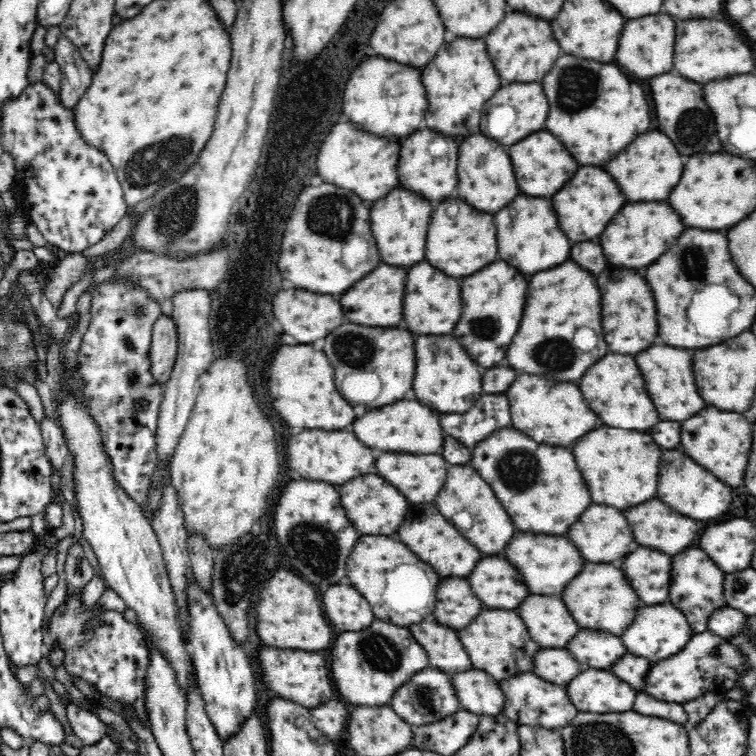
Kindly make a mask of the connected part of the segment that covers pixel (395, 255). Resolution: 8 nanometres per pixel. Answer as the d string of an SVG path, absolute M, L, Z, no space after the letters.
M392 190L386 198L374 202L369 216L372 222L372 232L378 244L380 257L386 264L400 264L410 266L424 260L426 250L426 232L432 216L432 204L424 196L413 190Z

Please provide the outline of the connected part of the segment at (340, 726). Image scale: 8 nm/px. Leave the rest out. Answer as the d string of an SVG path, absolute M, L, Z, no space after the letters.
M330 700L318 708L312 708L312 722L330 738L338 738L348 724L350 710L340 700Z

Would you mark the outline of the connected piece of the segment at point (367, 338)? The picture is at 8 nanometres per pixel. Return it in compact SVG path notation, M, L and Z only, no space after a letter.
M344 324L326 336L324 352L332 358L336 368L336 384L342 384L348 374L354 372L374 372L382 380L382 390L376 400L372 400L372 408L396 402L412 392L412 380L416 372L416 350L414 336L402 328L382 328L382 326L362 326L362 324Z

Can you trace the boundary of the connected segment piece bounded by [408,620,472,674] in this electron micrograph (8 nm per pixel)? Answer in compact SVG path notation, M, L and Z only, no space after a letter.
M422 621L410 626L416 640L428 650L430 664L442 672L466 672L472 670L472 663L456 630L442 626L440 622Z

